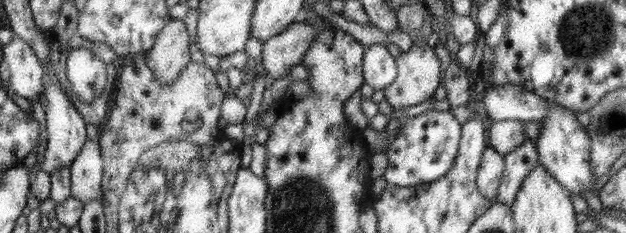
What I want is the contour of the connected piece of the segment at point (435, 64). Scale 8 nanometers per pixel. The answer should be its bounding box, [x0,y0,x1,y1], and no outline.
[384,45,441,109]

